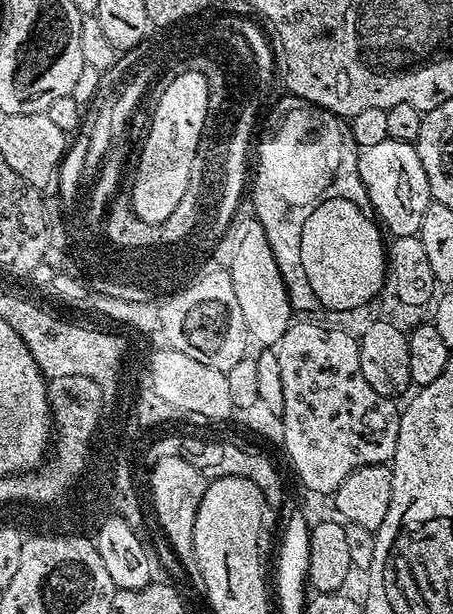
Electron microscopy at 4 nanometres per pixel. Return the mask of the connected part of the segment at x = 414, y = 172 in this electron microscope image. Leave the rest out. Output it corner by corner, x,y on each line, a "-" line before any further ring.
388,138
383,140
383,144
371,144
364,147
358,156
358,164
359,176
362,177
363,184
366,185
367,194
373,205
372,213
379,219
380,225
386,231
389,229
390,235
399,238
412,234
420,235
423,216
427,212
431,199
427,184
427,172
423,172
423,164
419,160
416,145
412,142
400,142
394,138

